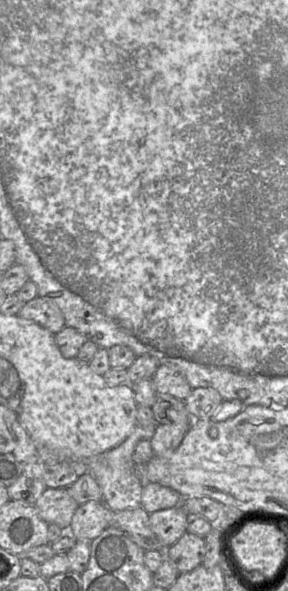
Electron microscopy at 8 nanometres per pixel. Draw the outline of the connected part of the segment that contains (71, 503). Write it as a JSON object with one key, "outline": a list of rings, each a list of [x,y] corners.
{"outline":[[[46,488],[35,503],[44,521],[68,530],[79,504],[69,494],[68,488]]]}

